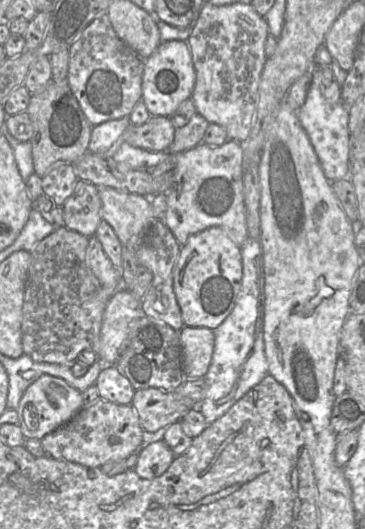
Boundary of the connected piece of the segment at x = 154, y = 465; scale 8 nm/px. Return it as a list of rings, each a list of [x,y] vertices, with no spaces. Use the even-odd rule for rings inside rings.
[[[147,436],[147,442],[141,447],[135,467],[135,473],[143,479],[153,479],[162,475],[170,466],[175,455],[159,436]]]

